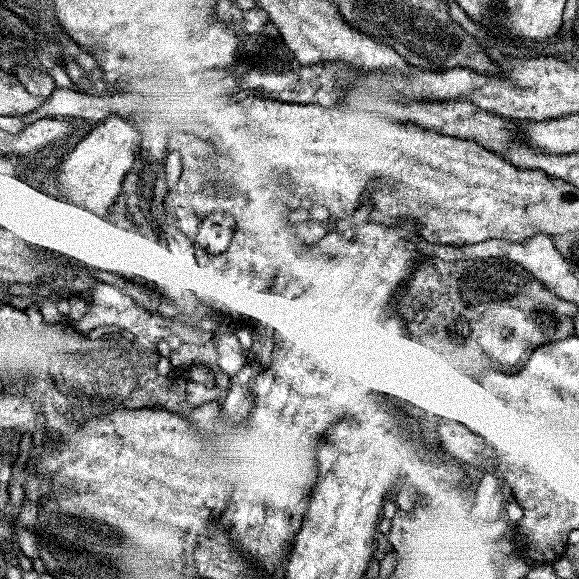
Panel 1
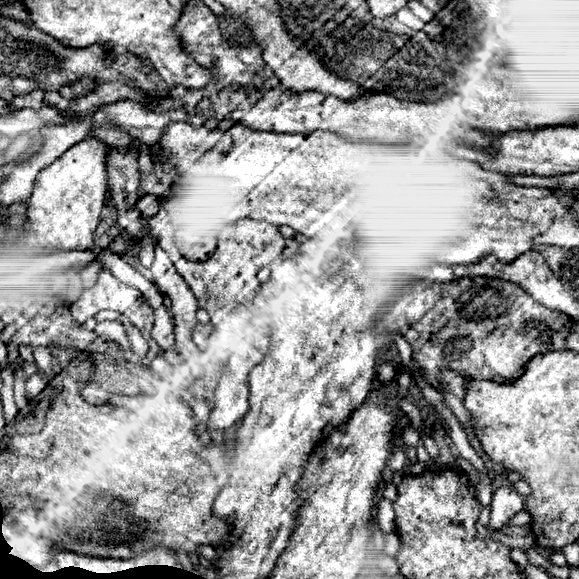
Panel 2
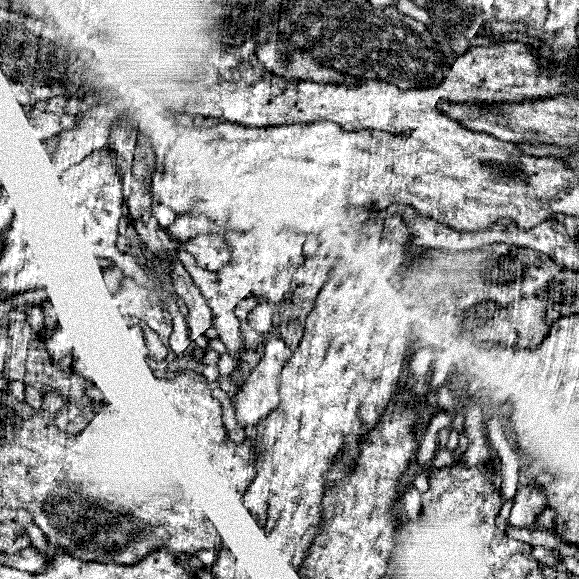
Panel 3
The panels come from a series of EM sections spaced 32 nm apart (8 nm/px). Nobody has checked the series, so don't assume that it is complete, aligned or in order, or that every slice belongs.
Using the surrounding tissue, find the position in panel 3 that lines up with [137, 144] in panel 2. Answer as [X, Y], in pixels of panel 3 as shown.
[155, 150]

